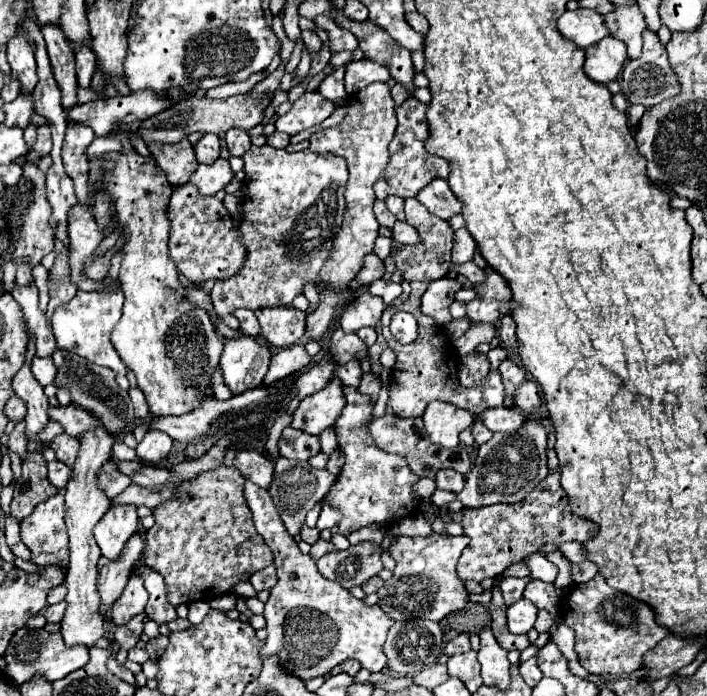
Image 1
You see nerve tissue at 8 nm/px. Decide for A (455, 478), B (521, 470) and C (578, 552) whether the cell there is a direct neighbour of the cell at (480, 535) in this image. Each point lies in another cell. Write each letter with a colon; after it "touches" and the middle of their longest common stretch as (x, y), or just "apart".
A: apart
B: touches (506, 502)
C: touches (570, 541)

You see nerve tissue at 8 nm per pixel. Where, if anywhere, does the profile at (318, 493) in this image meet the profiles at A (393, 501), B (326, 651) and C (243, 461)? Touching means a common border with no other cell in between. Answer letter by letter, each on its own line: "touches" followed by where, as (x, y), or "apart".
A: touches (331, 487)
B: touches (277, 509)
C: touches (272, 476)

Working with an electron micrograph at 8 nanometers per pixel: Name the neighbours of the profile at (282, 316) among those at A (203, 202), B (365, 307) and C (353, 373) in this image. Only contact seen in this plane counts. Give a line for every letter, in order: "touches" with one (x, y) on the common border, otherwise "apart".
A: apart
B: apart
C: apart

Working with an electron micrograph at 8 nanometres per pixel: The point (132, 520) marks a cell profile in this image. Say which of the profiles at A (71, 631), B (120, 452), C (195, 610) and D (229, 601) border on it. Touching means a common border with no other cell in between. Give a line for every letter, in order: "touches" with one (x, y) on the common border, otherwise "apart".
A: touches (94, 528)
B: apart
C: apart
D: apart

